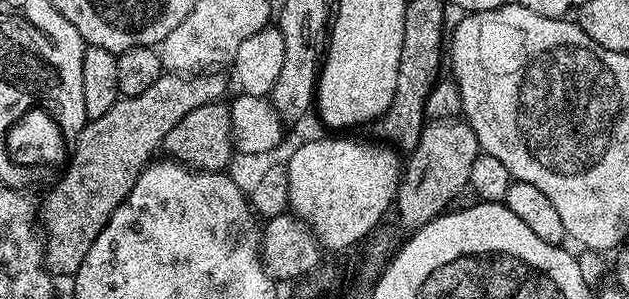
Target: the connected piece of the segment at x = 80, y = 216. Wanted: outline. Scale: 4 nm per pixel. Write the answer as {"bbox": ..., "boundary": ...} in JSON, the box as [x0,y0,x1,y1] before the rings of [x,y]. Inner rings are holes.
{"bbox":[41,71,229,278],"boundary":[[[204,71],[187,76],[164,72],[142,95],[120,96],[106,115],[84,125],[62,170],[63,178],[41,205],[45,260],[52,274],[74,278],[81,263],[85,263],[85,255],[89,255],[89,247],[93,247],[97,235],[101,235],[107,226],[113,211],[121,207],[125,195],[133,191],[143,170],[160,152],[165,135],[169,135],[189,111],[197,111],[197,107],[226,98],[229,77],[223,73],[226,72]]]}

